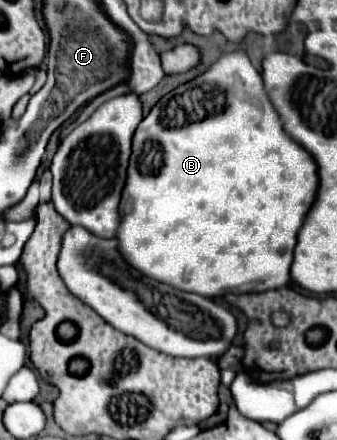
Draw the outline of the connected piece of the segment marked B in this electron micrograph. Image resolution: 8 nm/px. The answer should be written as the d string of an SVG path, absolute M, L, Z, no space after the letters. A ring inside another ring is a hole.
M234 50L224 54L216 64L212 64L204 74L196 76L194 80L174 88L166 96L162 96L148 116L142 118L138 124L134 138L132 138L132 158L128 164L126 184L122 188L120 200L120 226L116 232L118 252L126 262L142 272L144 276L174 286L176 290L196 292L208 298L222 298L228 292L264 292L268 288L280 288L290 284L290 264L292 264L292 250L296 246L296 234L304 222L306 212L314 202L314 194L318 188L318 174L316 164L302 146L298 146L282 128L282 122L276 110L270 106L270 100L262 86L262 76L252 66L248 54L244 50ZM124 206L132 206L130 212L124 212Z

